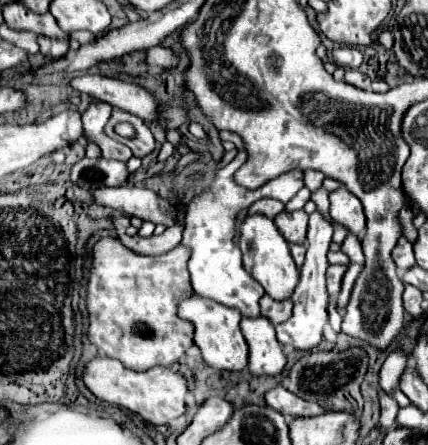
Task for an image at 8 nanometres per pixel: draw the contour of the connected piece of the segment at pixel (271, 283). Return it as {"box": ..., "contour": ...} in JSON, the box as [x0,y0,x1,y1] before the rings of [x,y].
{"box":[238,214,298,300],"contour":[[[262,214],[246,216],[242,220],[242,224],[238,226],[238,246],[242,250],[244,268],[262,284],[266,294],[274,296],[274,300],[284,300],[284,298],[292,296],[292,292],[298,284],[298,268],[290,256],[288,242],[280,234],[274,220],[262,216]]]}

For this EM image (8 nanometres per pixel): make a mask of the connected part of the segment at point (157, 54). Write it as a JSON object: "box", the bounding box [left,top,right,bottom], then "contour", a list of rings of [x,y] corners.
{"box":[146,46,176,70],"contour":[[[154,46],[146,52],[146,62],[150,66],[160,66],[164,70],[170,70],[176,66],[176,54],[166,46]]]}

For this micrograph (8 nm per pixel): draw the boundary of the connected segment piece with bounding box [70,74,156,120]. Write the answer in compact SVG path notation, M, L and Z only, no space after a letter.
M80 74L74 76L70 86L80 94L94 96L98 100L108 102L114 108L126 110L142 120L156 118L156 102L154 98L140 86L120 82L114 78L106 78L100 74Z

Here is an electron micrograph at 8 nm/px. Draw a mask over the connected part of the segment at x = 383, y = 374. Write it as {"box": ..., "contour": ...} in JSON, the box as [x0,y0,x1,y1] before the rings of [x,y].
{"box":[380,348,406,396],"contour":[[[394,348],[388,354],[388,358],[384,360],[384,364],[382,364],[382,370],[380,370],[380,390],[392,396],[392,392],[400,384],[400,376],[402,376],[404,368],[406,368],[406,354],[400,348]]]}

